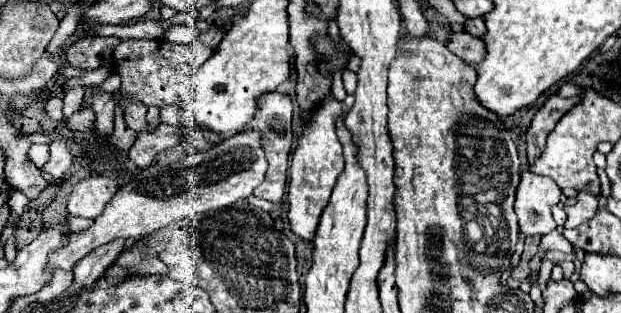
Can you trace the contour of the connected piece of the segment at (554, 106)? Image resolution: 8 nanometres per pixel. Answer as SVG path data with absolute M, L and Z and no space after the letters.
M552 95L542 109L538 109L538 113L532 119L532 125L526 133L526 141L528 141L528 163L532 163L546 145L546 137L548 133L554 129L554 125L562 119L562 115L566 115L572 107L576 107L580 103L580 97L570 97L564 99L560 95Z

